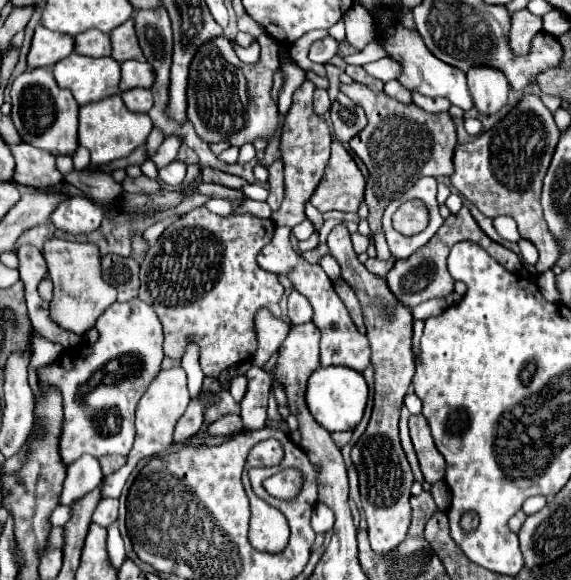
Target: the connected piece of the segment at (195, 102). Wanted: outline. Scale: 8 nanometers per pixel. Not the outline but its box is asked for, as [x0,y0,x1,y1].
[188,36,280,148]

